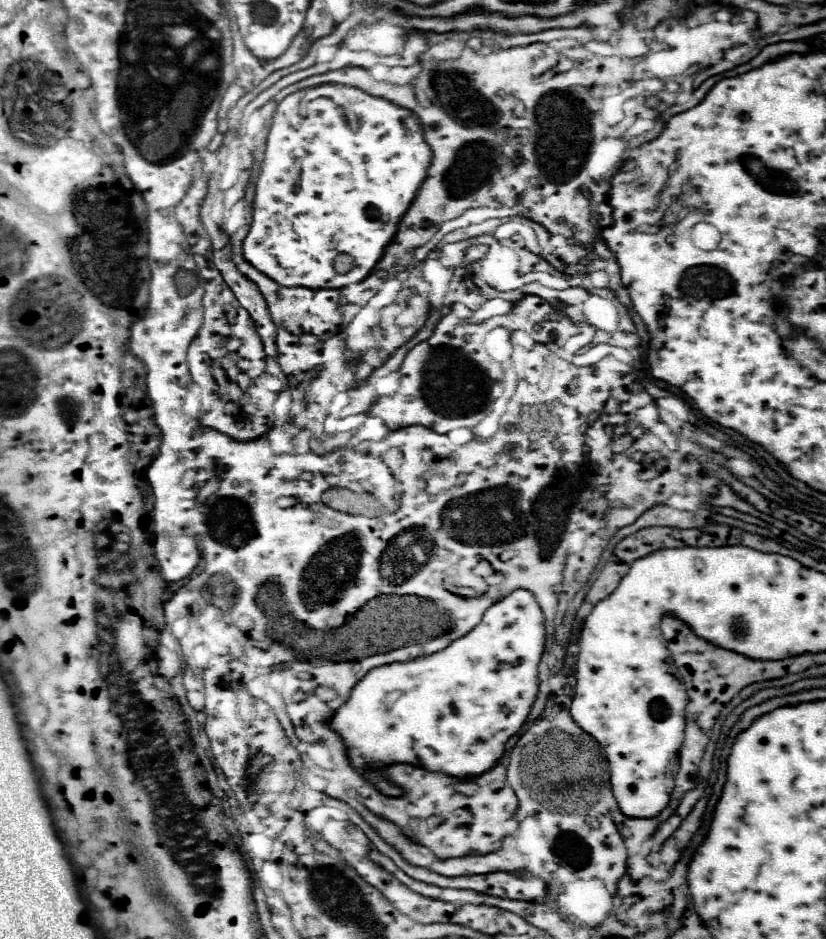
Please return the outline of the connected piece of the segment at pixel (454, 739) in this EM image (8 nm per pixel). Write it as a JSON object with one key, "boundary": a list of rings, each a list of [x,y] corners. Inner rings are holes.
{"boundary":[[[516,590],[510,596],[498,600],[494,606],[490,606],[486,610],[482,622],[474,630],[470,630],[466,636],[450,642],[444,650],[428,654],[428,656],[420,656],[420,658],[414,658],[414,660],[408,660],[408,662],[390,662],[390,664],[384,664],[384,666],[372,668],[362,680],[356,682],[356,688],[352,688],[350,698],[330,716],[328,726],[342,738],[342,744],[346,746],[346,752],[348,752],[348,758],[350,758],[350,764],[354,766],[354,770],[358,774],[362,774],[366,780],[370,780],[374,784],[374,788],[384,796],[398,798],[400,794],[404,794],[404,790],[400,790],[400,786],[392,784],[386,778],[386,774],[382,772],[382,768],[386,768],[390,764],[412,764],[412,766],[420,766],[420,768],[424,766],[426,770],[442,772],[442,774],[462,778],[462,780],[480,776],[480,774],[488,772],[492,766],[496,766],[496,762],[504,754],[506,742],[522,728],[522,724],[528,718],[530,708],[532,708],[532,704],[536,700],[536,694],[538,694],[538,662],[542,658],[542,652],[544,652],[544,614],[542,614],[536,598],[528,590]]]}

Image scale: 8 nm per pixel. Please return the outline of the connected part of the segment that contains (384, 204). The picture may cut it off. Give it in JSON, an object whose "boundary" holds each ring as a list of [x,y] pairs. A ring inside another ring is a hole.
{"boundary":[[[324,84],[324,86],[316,86],[316,88],[306,88],[298,90],[290,96],[286,96],[274,114],[274,122],[268,134],[268,144],[266,144],[266,156],[262,162],[262,170],[256,182],[256,198],[254,198],[254,220],[250,226],[248,236],[244,238],[244,260],[250,262],[256,270],[260,270],[262,274],[266,274],[268,278],[272,278],[274,282],[282,284],[282,286],[304,286],[304,288],[312,288],[312,290],[320,290],[320,288],[344,288],[348,284],[354,282],[362,282],[372,268],[380,262],[384,248],[394,240],[398,224],[402,220],[402,216],[406,214],[408,206],[412,204],[412,200],[416,198],[424,178],[428,176],[428,166],[432,162],[432,148],[426,144],[424,134],[412,132],[408,128],[402,126],[402,120],[410,116],[408,110],[400,108],[398,104],[390,104],[390,100],[384,98],[374,98],[368,96],[364,90],[360,88],[352,88],[352,86],[336,86],[336,84]],[[300,104],[308,104],[308,116],[300,118]],[[338,254],[350,254],[354,258],[354,266],[350,272],[346,274],[338,274],[334,270],[334,258]]]}

